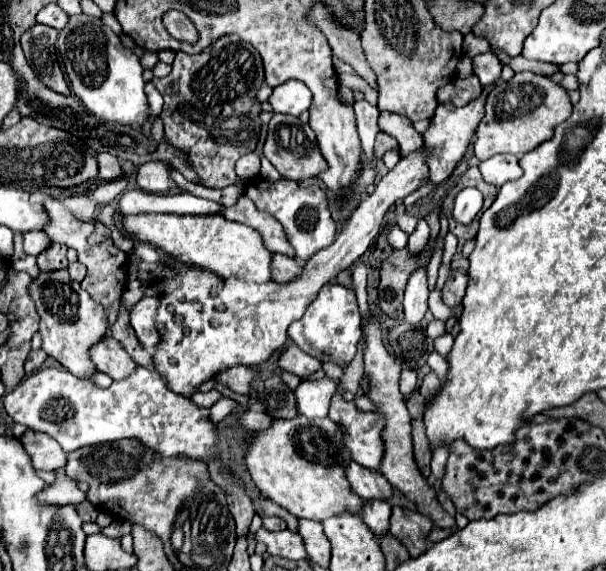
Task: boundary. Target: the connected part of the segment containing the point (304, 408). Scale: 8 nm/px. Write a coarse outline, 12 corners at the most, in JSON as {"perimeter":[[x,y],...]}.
{"perimeter":[[332,379],[302,381],[298,415],[324,419],[336,391]]}

